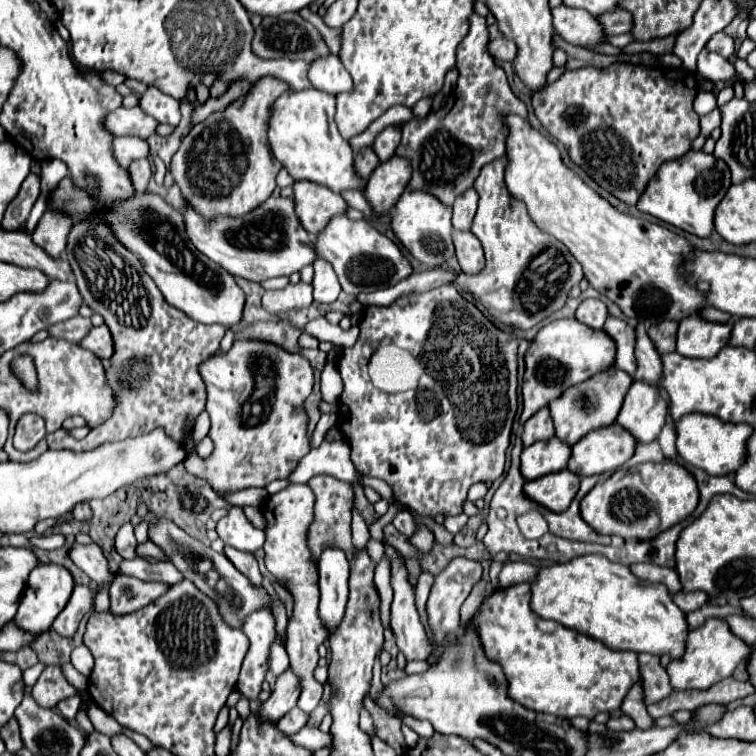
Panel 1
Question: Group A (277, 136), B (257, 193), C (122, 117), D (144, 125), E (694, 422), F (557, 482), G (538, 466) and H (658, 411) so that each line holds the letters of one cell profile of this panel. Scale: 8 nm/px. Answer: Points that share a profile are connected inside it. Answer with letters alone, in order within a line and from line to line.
A
B
C D
E
F
G
H

